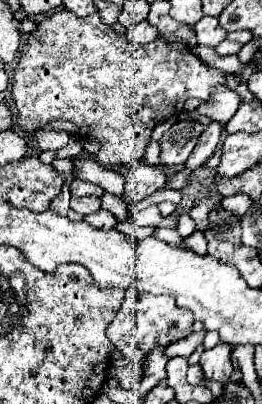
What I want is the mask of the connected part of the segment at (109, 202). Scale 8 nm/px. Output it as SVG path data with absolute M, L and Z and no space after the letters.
M103 194L101 196L101 208L105 210L111 210L111 214L121 222L121 220L127 220L127 204L123 200L123 196L113 196L113 194Z

